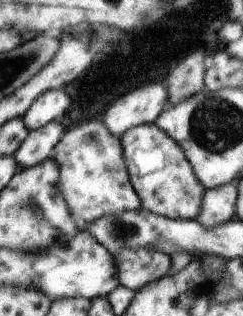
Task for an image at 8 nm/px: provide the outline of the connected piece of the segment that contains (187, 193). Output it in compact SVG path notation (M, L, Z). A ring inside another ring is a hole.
M142 124L119 137L130 182L138 193L140 208L168 219L194 220L205 188L196 179L183 149L159 127Z

